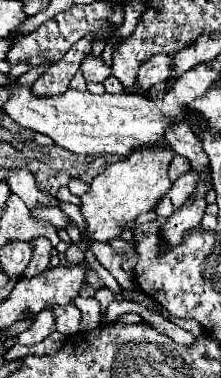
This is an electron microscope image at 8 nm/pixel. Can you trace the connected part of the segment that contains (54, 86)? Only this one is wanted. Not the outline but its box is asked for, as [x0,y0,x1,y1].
[32,37,92,95]

